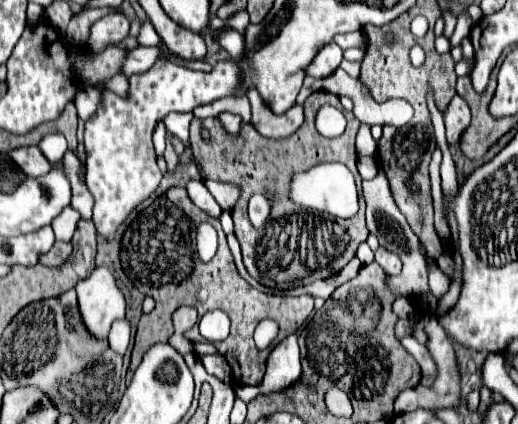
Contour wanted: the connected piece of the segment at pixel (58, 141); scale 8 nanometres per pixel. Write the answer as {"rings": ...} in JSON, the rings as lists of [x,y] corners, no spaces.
{"rings":[[[46,134],[42,138],[42,142],[38,142],[38,148],[48,158],[50,164],[56,164],[64,156],[64,152],[68,150],[66,138],[62,134]]]}

